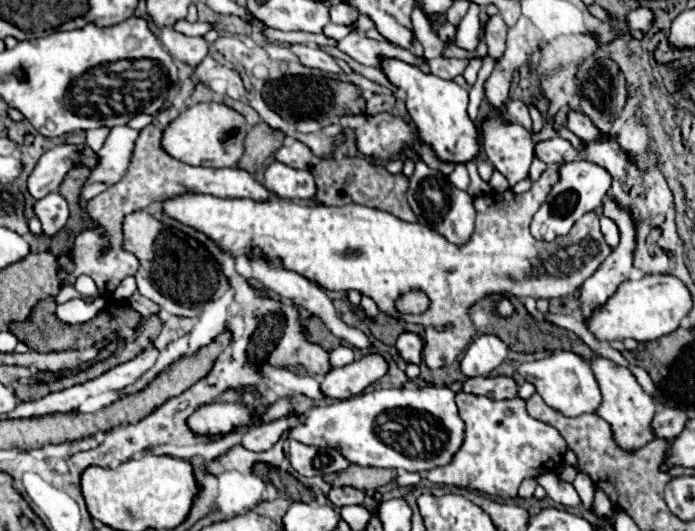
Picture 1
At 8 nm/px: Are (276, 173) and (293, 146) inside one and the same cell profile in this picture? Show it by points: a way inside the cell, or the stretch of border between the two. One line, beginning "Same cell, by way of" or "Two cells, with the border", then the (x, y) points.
Two cells, with the border (275, 160), (281, 161), (282, 163), (285, 163), (286, 165), (293, 167), (294, 169), (310, 170)

